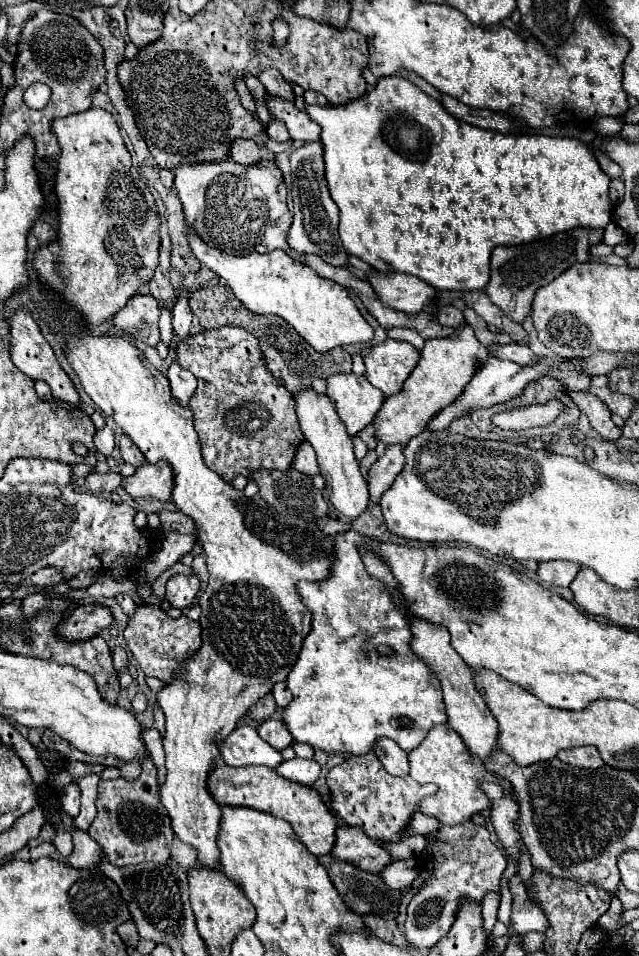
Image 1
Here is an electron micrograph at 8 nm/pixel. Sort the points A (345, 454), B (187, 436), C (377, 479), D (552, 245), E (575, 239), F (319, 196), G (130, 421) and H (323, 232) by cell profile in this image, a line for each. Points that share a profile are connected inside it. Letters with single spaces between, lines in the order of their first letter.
A
B G
C
D E
F H

